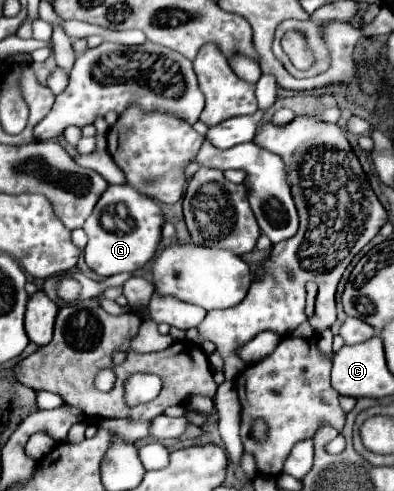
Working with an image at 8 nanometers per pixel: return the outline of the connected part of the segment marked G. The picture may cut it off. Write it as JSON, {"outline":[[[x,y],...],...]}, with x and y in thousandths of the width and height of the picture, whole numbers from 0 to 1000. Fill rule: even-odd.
{"outline":[[[279,377],[213,454],[223,479],[223,499],[213,507],[218,540],[259,564],[360,548],[401,511],[411,458],[416,438],[396,409],[350,393],[330,377]]]}

